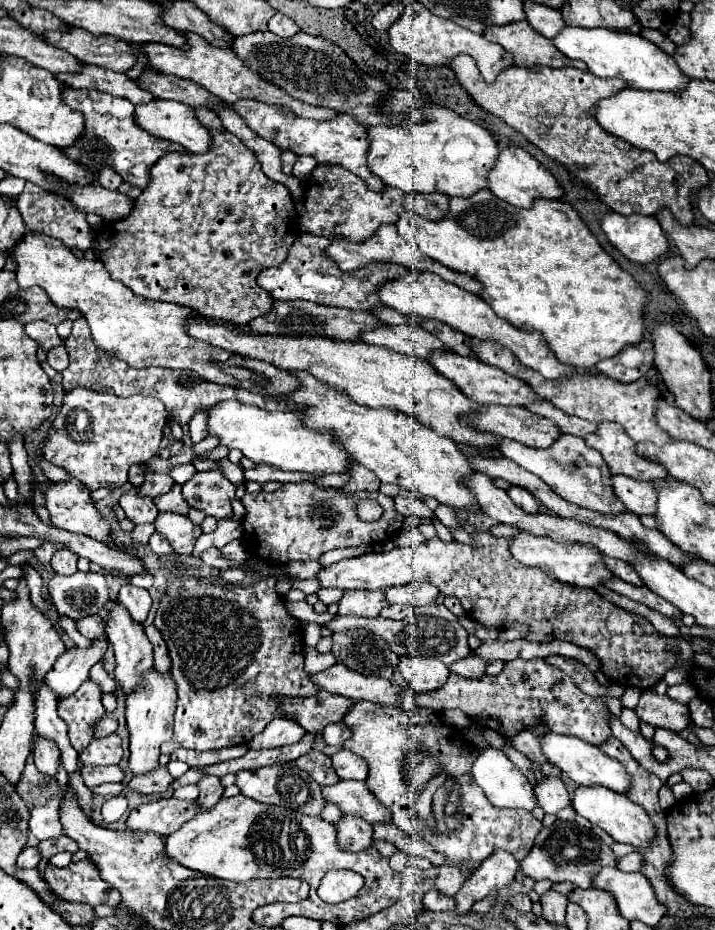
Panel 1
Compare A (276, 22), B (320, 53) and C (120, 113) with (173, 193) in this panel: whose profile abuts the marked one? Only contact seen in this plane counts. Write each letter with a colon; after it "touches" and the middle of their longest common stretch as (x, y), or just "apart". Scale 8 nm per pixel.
A: apart
B: apart
C: touches (156, 162)

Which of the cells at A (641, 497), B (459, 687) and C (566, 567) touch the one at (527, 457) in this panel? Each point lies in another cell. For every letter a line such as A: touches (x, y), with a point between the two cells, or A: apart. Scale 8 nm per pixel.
A: touches (616, 495)
B: apart
C: apart

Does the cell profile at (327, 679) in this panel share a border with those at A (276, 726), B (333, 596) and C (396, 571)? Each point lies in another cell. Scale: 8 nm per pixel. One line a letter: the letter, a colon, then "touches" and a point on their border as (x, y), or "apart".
A: apart
B: apart
C: apart

